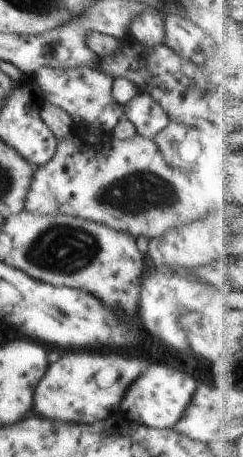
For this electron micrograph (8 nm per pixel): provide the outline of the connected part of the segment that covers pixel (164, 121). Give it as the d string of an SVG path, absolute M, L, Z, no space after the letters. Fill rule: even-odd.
M140 92L122 108L124 116L135 125L139 135L155 138L171 120L167 113L151 98L149 93Z

